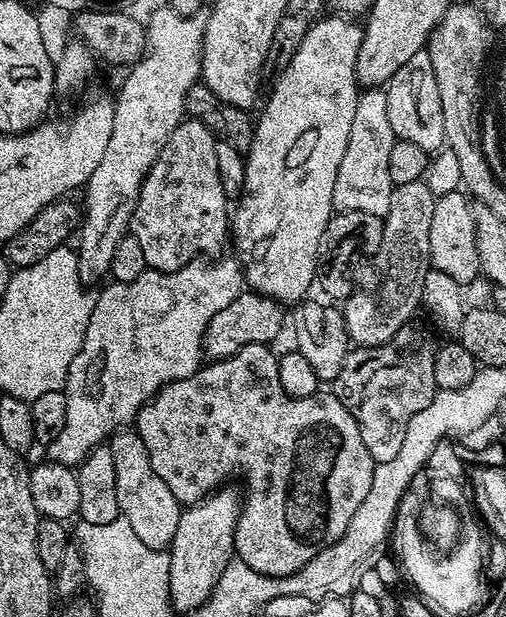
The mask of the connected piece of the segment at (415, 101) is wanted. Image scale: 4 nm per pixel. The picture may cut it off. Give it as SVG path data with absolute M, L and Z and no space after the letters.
M426 51L413 55L401 71L393 75L385 86L389 123L400 141L417 143L428 155L444 148L445 127L441 119L441 95L437 95L437 75L433 71L431 56Z

